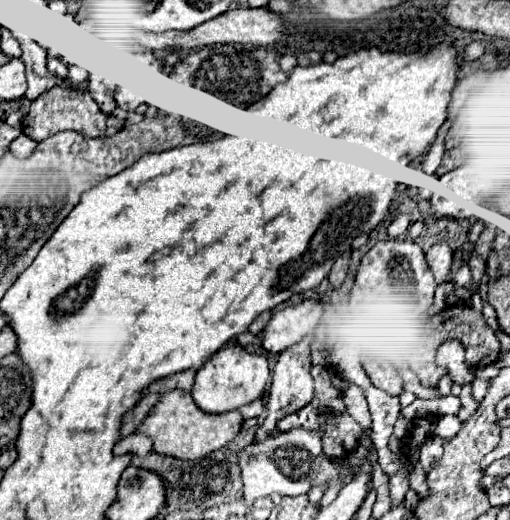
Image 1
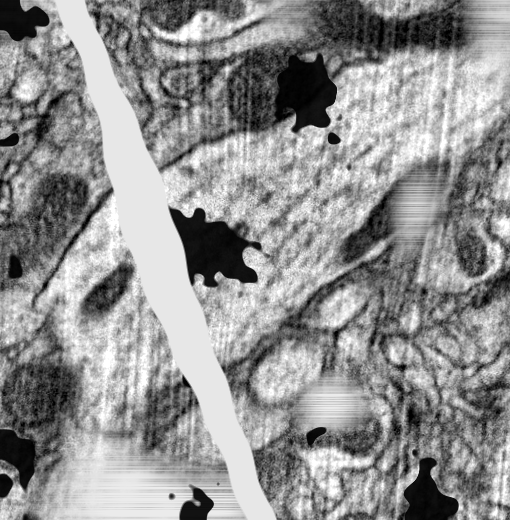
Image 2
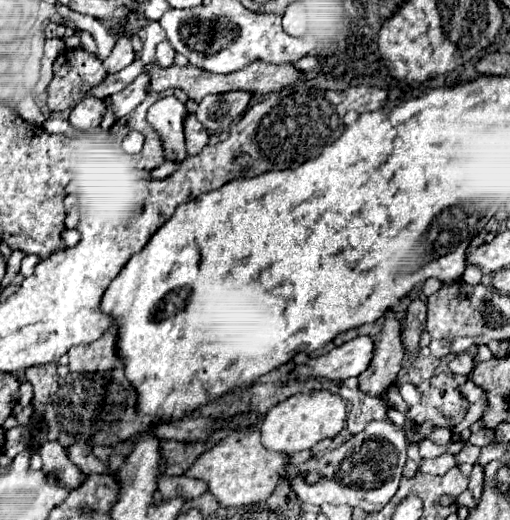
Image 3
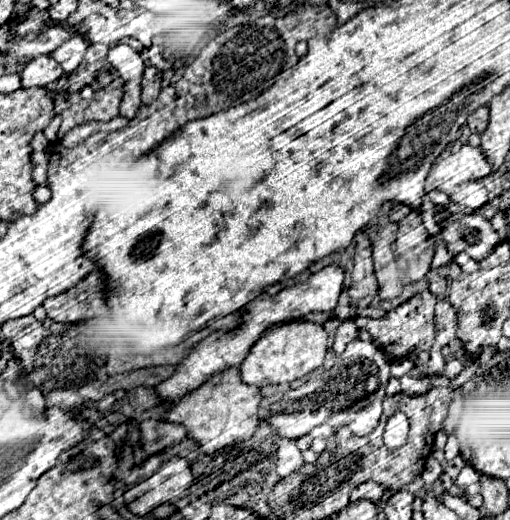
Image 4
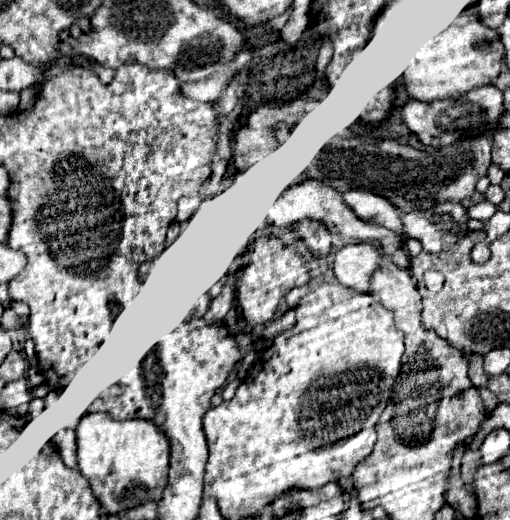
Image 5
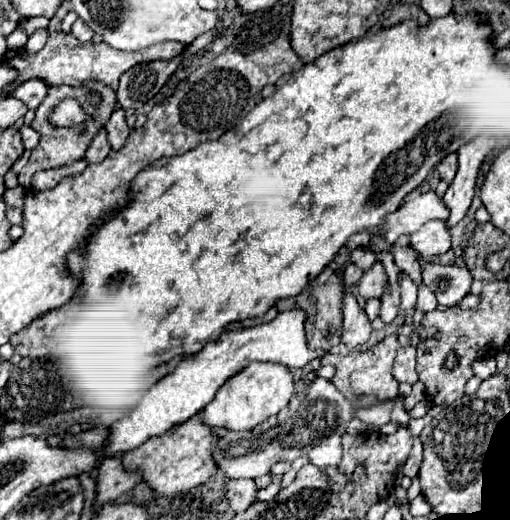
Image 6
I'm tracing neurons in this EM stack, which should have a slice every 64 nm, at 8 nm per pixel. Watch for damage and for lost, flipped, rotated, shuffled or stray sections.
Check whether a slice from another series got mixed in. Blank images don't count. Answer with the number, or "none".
5

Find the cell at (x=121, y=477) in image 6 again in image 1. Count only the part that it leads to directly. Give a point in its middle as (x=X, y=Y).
(x=137, y=445)

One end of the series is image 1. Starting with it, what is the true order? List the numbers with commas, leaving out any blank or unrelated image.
1, 2, 3, 4, 6

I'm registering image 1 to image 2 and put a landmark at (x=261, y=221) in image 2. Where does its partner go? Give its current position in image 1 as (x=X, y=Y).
(x=202, y=236)

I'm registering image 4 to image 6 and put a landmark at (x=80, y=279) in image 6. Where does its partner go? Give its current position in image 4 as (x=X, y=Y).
(x=114, y=242)

